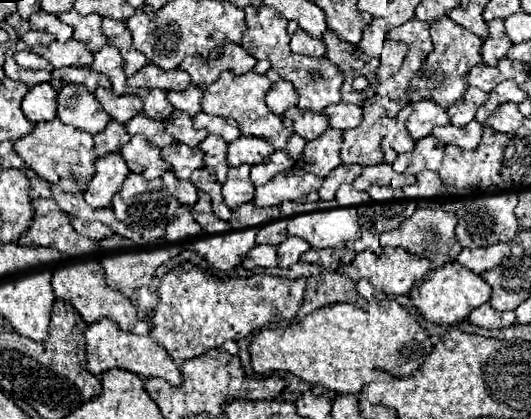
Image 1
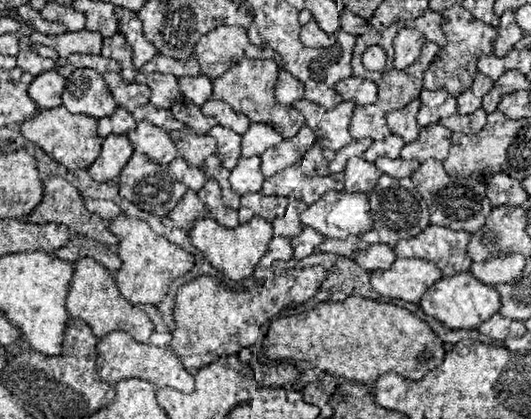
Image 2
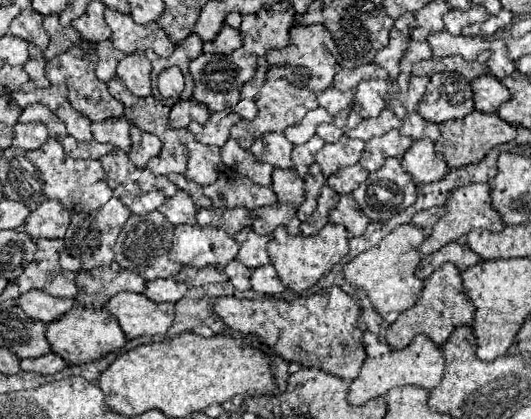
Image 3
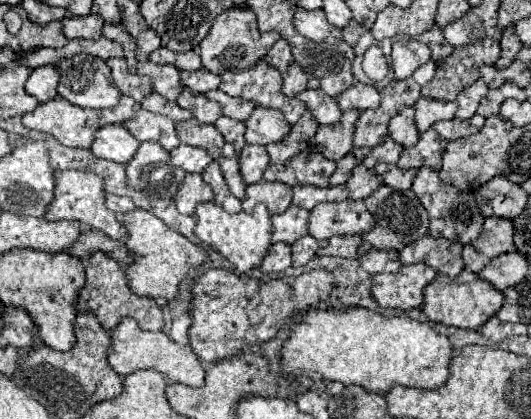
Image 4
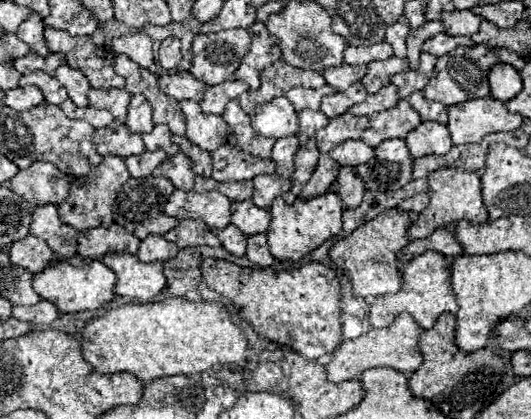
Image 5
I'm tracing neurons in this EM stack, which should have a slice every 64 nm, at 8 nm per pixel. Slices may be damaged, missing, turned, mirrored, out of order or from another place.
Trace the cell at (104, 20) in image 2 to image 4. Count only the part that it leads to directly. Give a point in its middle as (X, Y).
(105, 3)

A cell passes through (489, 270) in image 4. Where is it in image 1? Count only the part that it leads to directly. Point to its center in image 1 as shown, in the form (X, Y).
(477, 261)

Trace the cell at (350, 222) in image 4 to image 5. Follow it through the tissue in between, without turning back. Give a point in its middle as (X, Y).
(213, 208)

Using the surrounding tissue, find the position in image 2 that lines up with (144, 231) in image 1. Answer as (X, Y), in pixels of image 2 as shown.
(149, 213)

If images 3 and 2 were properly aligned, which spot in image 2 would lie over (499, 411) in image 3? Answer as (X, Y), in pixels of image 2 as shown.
(48, 408)

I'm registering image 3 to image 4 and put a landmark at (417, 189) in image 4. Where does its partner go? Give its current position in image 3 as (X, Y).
(122, 217)

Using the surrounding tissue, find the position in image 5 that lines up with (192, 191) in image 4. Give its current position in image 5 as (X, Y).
(349, 186)

